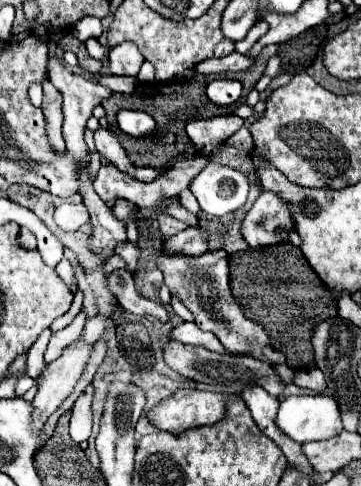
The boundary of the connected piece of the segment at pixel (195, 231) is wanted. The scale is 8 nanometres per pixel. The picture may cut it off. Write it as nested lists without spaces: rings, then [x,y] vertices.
[[[200,226],[186,228],[184,232],[166,240],[168,254],[186,254],[186,256],[200,256],[208,250],[208,232]]]

